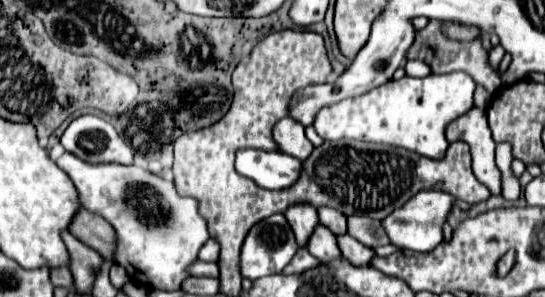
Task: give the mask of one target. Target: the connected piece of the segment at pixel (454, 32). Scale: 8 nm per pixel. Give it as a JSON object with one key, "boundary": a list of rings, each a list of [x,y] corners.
{"boundary":[[[449,22],[449,24],[445,24],[445,34],[447,36],[453,36],[455,40],[471,40],[471,38],[475,38],[475,36],[479,36],[479,28],[475,28],[475,26],[465,26],[465,24],[453,24],[453,22]]]}

